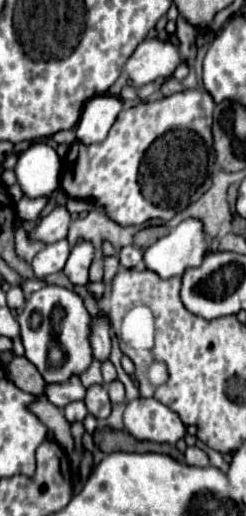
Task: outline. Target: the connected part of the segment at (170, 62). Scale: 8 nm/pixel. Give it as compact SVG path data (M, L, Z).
M145 38L125 64L125 70L133 84L141 86L163 76L173 76L173 70L181 64L179 50L171 42L159 38Z

